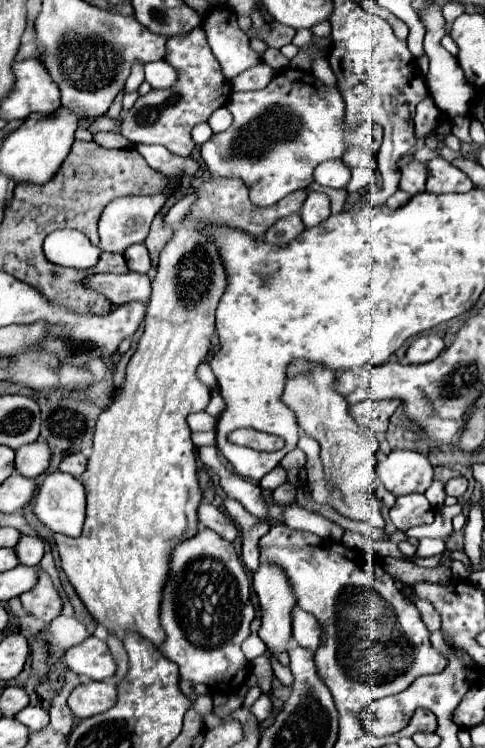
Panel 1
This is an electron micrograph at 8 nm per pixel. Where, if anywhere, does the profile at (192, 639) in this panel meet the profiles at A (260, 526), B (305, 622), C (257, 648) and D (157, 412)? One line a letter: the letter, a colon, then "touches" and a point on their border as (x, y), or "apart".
A: touches (243, 565)
B: apart
C: touches (242, 648)
D: touches (164, 584)

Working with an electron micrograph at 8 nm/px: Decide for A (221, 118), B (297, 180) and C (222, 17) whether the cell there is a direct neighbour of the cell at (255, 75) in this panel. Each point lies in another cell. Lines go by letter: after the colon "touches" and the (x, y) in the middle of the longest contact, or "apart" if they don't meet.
A: apart
B: touches (255, 89)
C: touches (246, 69)

